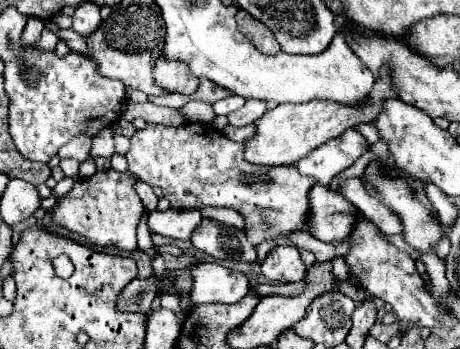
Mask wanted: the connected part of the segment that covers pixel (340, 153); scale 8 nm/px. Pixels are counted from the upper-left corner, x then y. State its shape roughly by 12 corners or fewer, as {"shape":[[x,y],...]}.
{"shape":[[347,129],[297,163],[303,175],[329,185],[367,149],[367,139]]}

